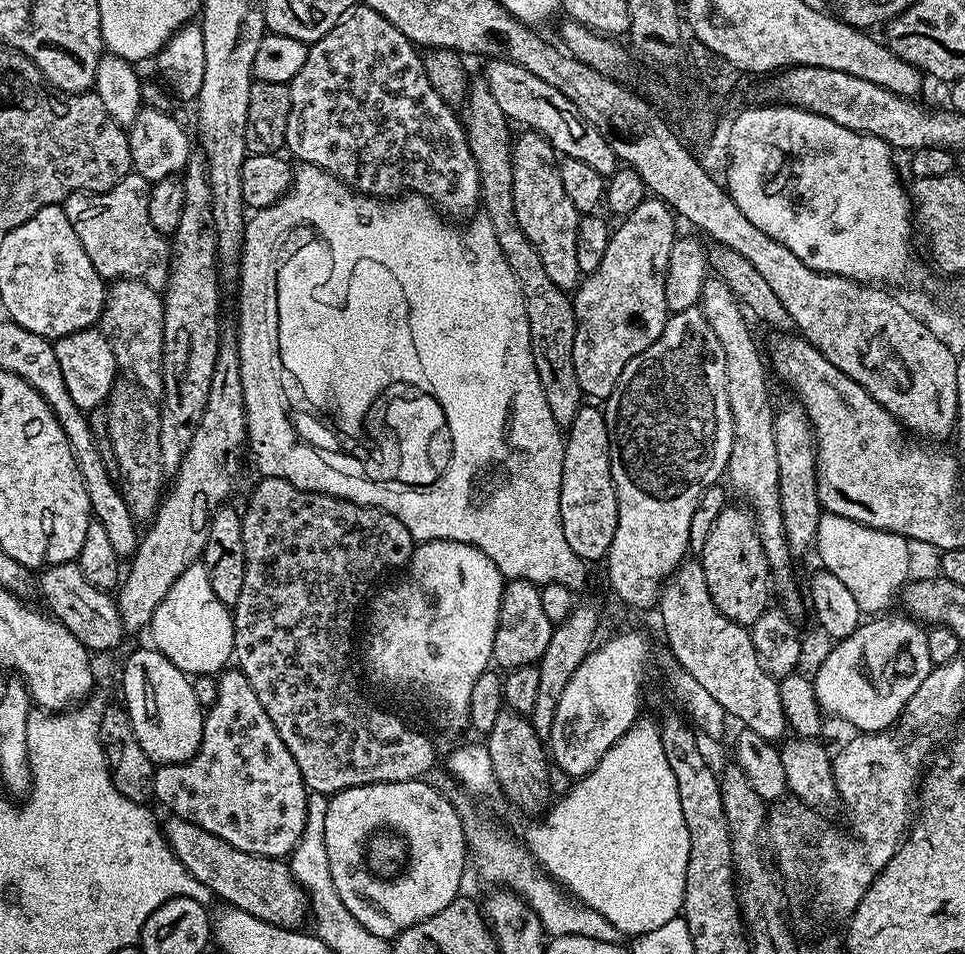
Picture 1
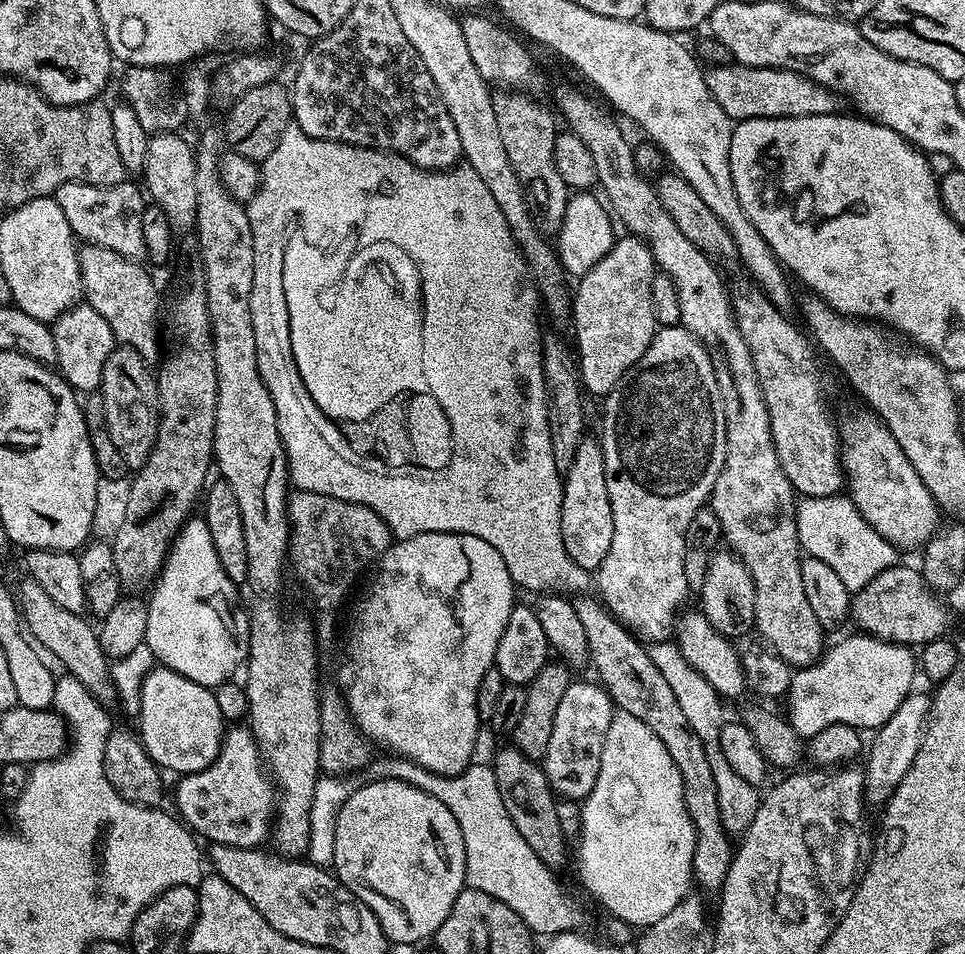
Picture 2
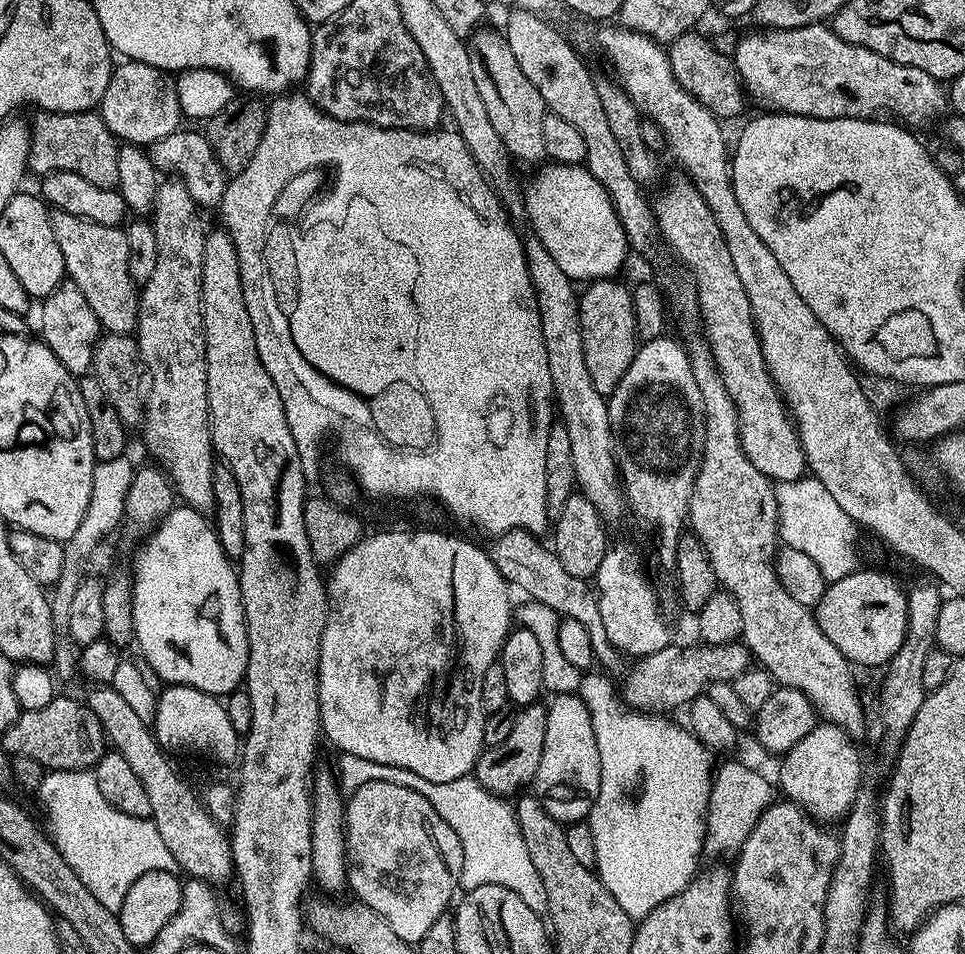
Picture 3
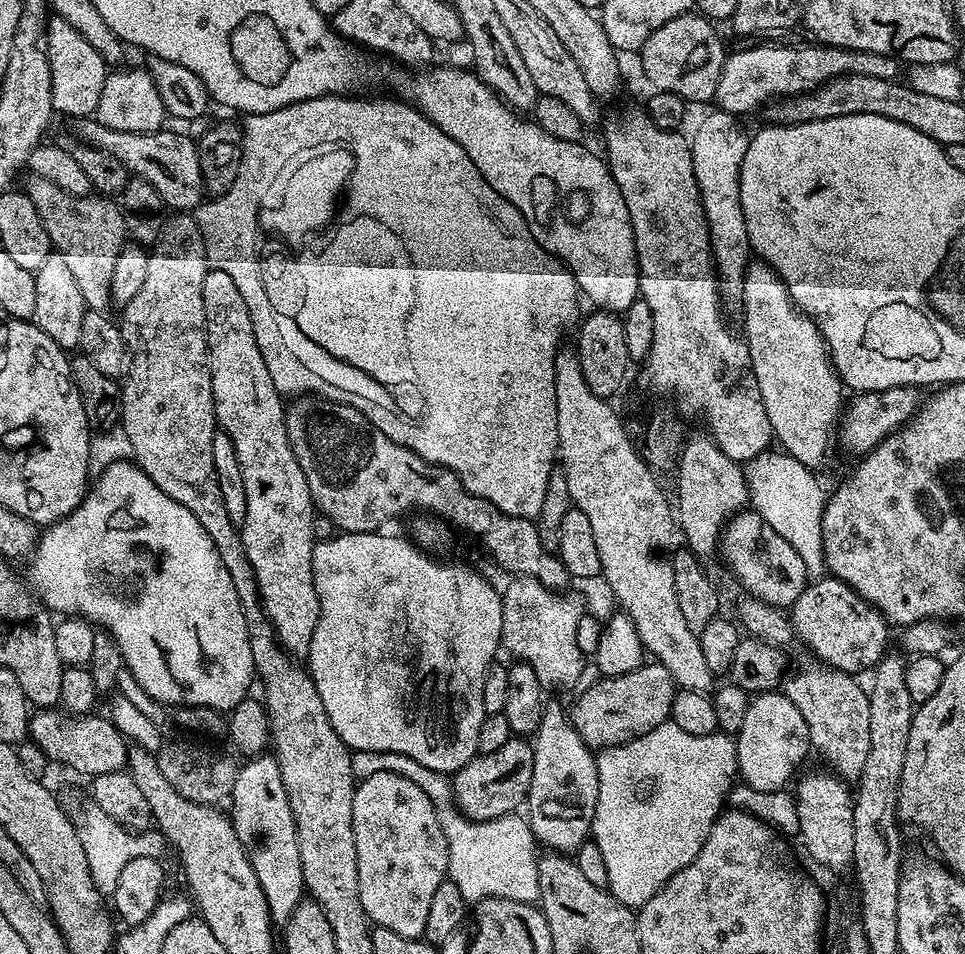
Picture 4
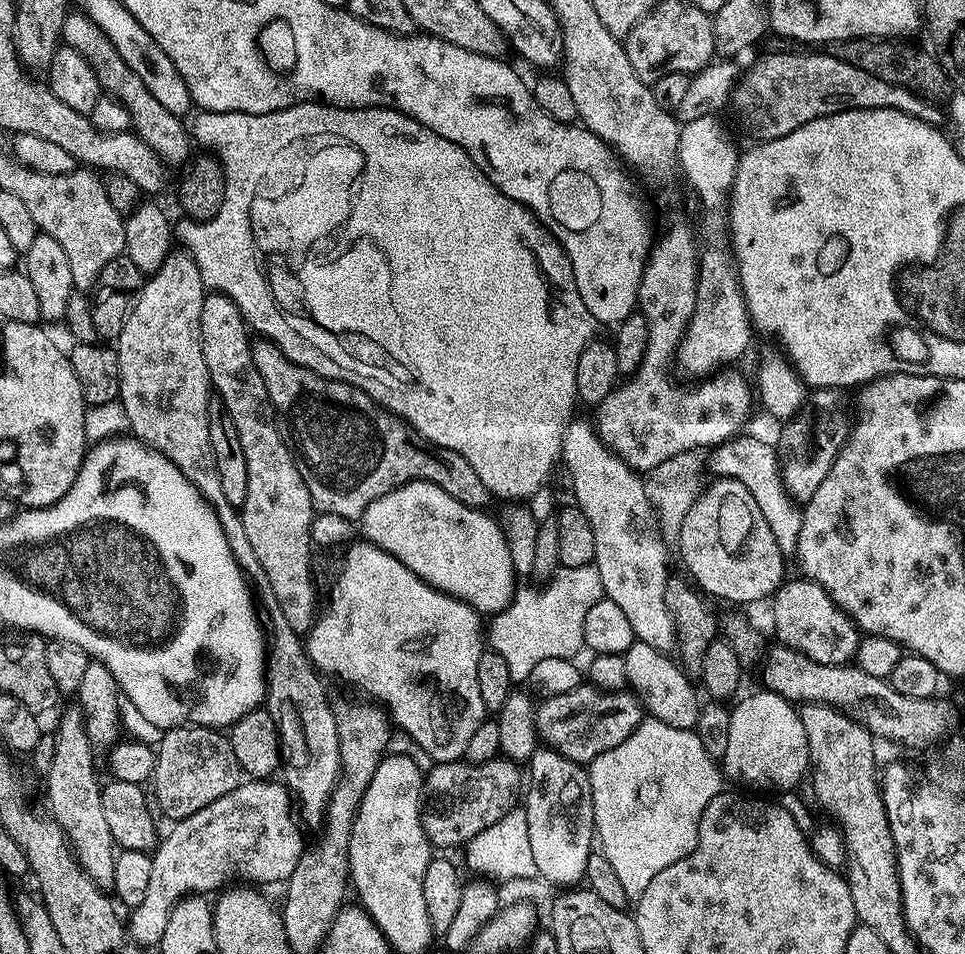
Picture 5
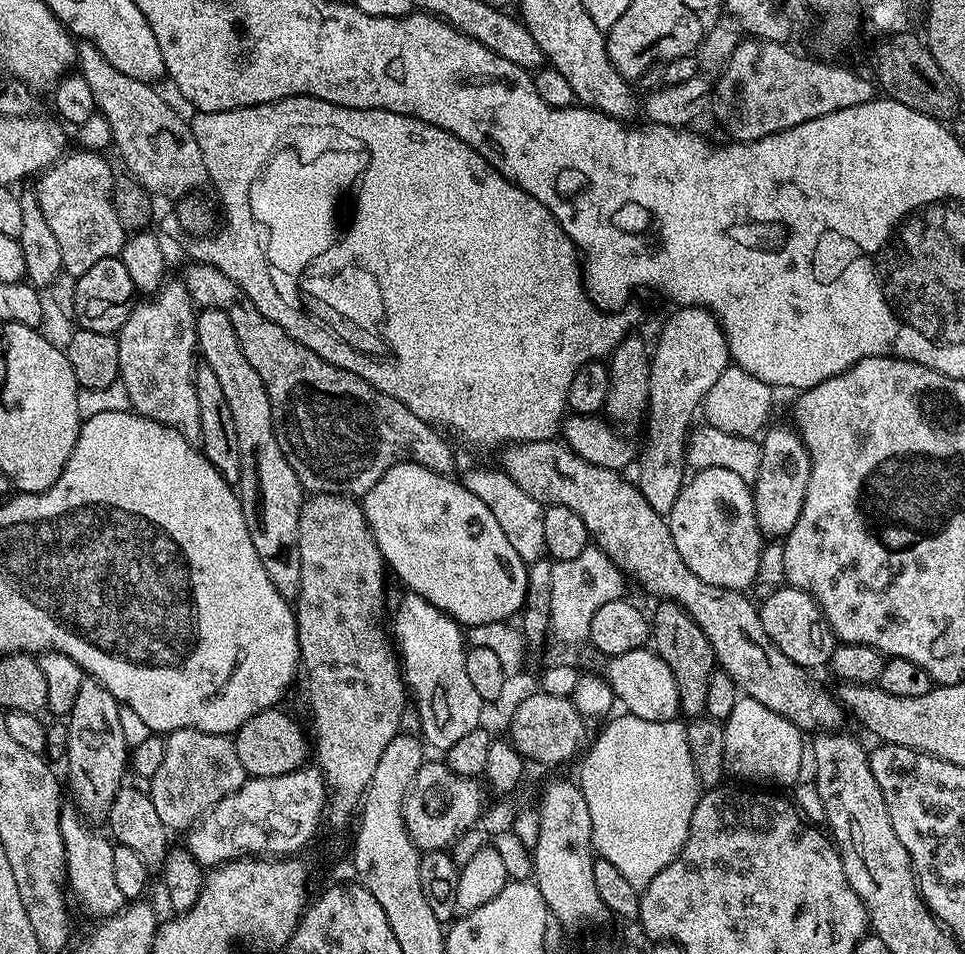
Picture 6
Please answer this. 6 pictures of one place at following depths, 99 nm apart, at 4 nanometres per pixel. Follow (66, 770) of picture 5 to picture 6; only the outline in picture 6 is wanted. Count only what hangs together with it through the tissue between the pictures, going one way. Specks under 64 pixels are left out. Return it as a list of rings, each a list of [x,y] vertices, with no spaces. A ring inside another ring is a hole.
[[[61,807],[60,829],[62,830],[62,842],[66,846],[67,887],[73,897],[76,895],[80,899],[81,906],[90,915],[105,918],[123,909],[126,901],[114,879],[113,841],[107,835],[104,837],[102,833],[95,832],[92,828],[95,827],[85,820],[75,807]]]

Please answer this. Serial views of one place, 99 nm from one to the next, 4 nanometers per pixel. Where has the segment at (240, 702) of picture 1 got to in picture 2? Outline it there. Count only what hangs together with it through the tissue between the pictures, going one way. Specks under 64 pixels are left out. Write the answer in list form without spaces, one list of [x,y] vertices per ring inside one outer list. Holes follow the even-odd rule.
[[[232,726],[225,731],[224,740],[220,744],[220,749],[218,750],[218,758],[214,758],[214,762],[210,762],[210,766],[206,766],[206,770],[202,770],[201,772],[189,772],[181,775],[179,779],[177,779],[180,781],[176,784],[176,808],[180,811],[180,813],[178,813],[179,819],[183,821],[193,833],[199,834],[201,837],[204,835],[205,838],[208,839],[208,842],[212,844],[225,844],[226,846],[234,846],[235,848],[254,848],[263,845],[263,840],[265,843],[265,841],[269,839],[274,823],[274,813],[278,803],[278,793],[274,787],[273,781],[270,779],[269,773],[266,771],[264,758],[260,754],[260,747],[256,745],[256,739],[252,736],[251,727],[236,727],[240,726]]]

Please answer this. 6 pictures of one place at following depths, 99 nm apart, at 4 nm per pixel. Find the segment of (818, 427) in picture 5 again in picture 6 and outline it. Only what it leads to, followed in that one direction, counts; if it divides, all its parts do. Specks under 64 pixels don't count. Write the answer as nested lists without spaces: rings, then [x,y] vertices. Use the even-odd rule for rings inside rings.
[[[769,427],[763,433],[762,439],[759,441],[760,461],[758,462],[758,474],[752,488],[752,498],[756,507],[756,521],[760,527],[761,537],[777,536],[777,538],[783,538],[788,535],[794,522],[798,522],[798,514],[802,514],[802,502],[806,498],[806,486],[810,482],[812,463],[810,462],[810,454],[795,427],[771,428]]]

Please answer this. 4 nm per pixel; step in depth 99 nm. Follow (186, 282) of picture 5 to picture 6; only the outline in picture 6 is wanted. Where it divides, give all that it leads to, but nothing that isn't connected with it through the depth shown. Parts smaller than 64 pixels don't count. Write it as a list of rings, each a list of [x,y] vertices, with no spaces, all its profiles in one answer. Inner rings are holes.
[[[169,279],[163,286],[135,305],[118,333],[119,382],[124,384],[132,403],[131,411],[164,424],[189,438],[199,437],[198,394],[194,390],[194,378],[198,363],[196,343],[196,313],[183,279]]]

